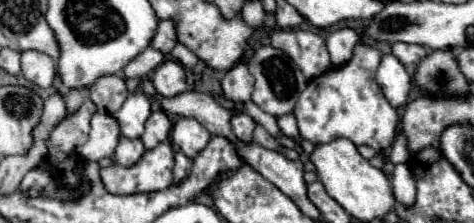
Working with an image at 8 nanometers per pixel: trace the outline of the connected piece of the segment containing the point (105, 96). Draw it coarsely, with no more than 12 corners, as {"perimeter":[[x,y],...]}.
{"perimeter":[[100,77],[90,85],[98,113],[114,115],[124,105],[124,77]]}

